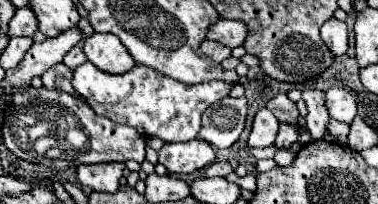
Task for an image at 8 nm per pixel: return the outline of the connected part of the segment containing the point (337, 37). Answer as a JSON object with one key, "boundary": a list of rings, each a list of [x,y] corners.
{"boundary":[[[337,18],[327,20],[321,26],[321,38],[333,56],[343,56],[347,52],[347,26]]]}

